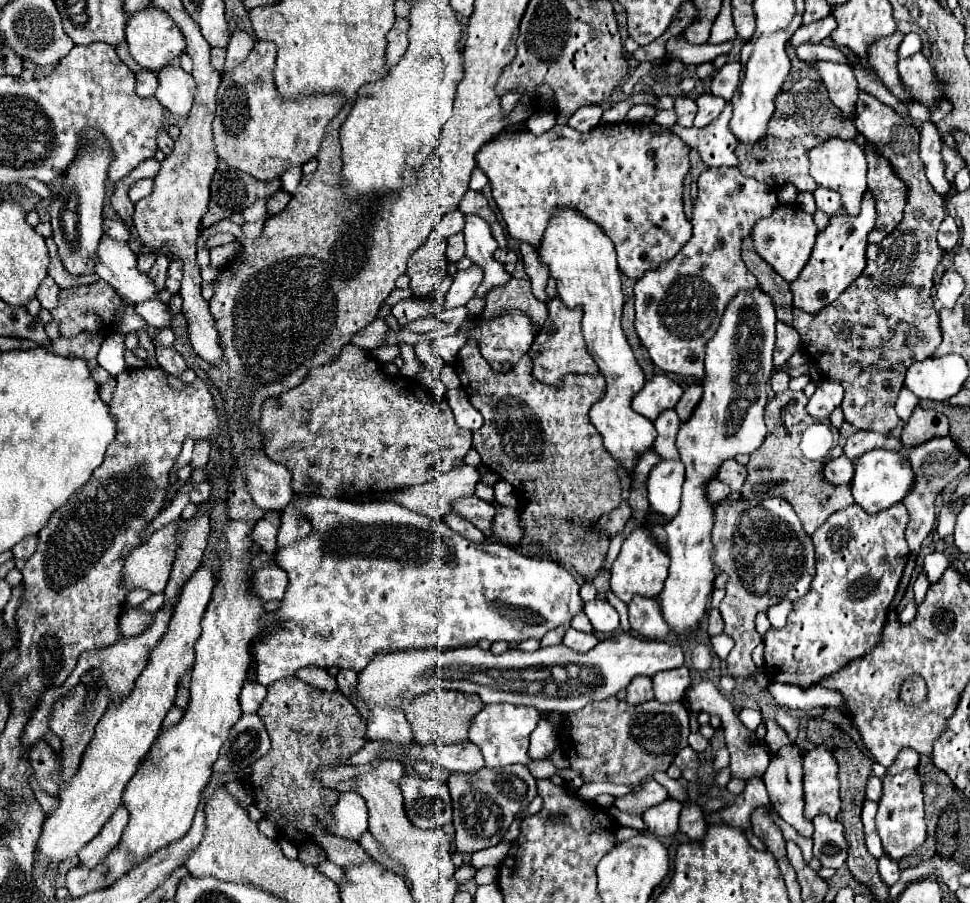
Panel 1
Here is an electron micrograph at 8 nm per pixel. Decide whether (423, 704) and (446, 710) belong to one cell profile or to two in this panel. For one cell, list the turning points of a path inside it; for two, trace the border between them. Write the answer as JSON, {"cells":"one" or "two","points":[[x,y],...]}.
{"cells":"one","points":[[445,709]]}

